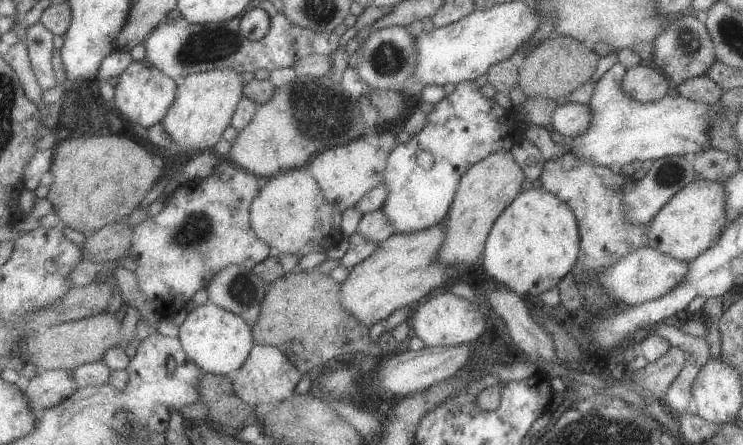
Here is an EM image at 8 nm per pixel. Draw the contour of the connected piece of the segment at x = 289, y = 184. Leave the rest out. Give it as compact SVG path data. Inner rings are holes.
M295 169L275 175L268 180L264 188L257 195L252 204L252 225L259 235L273 250L282 253L291 253L300 259L311 253L325 253L337 246L342 241L341 213L332 202L325 196L317 179L306 169Z

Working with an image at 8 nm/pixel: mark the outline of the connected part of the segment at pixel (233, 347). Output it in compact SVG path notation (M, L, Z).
M209 301L188 312L179 327L179 337L189 358L193 359L205 373L216 375L231 375L238 371L248 361L256 344L254 330L246 318Z

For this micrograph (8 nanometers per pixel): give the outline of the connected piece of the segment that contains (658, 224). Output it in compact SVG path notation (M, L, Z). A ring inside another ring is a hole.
M695 178L664 204L649 222L647 245L677 260L692 261L715 243L725 228L726 192L721 183Z

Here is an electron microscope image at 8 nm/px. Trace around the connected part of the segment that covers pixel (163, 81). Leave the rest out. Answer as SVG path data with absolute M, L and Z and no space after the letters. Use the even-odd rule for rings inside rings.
M146 58L141 61L133 61L119 76L114 109L130 124L140 124L145 129L150 129L164 122L169 109L177 100L179 82Z

